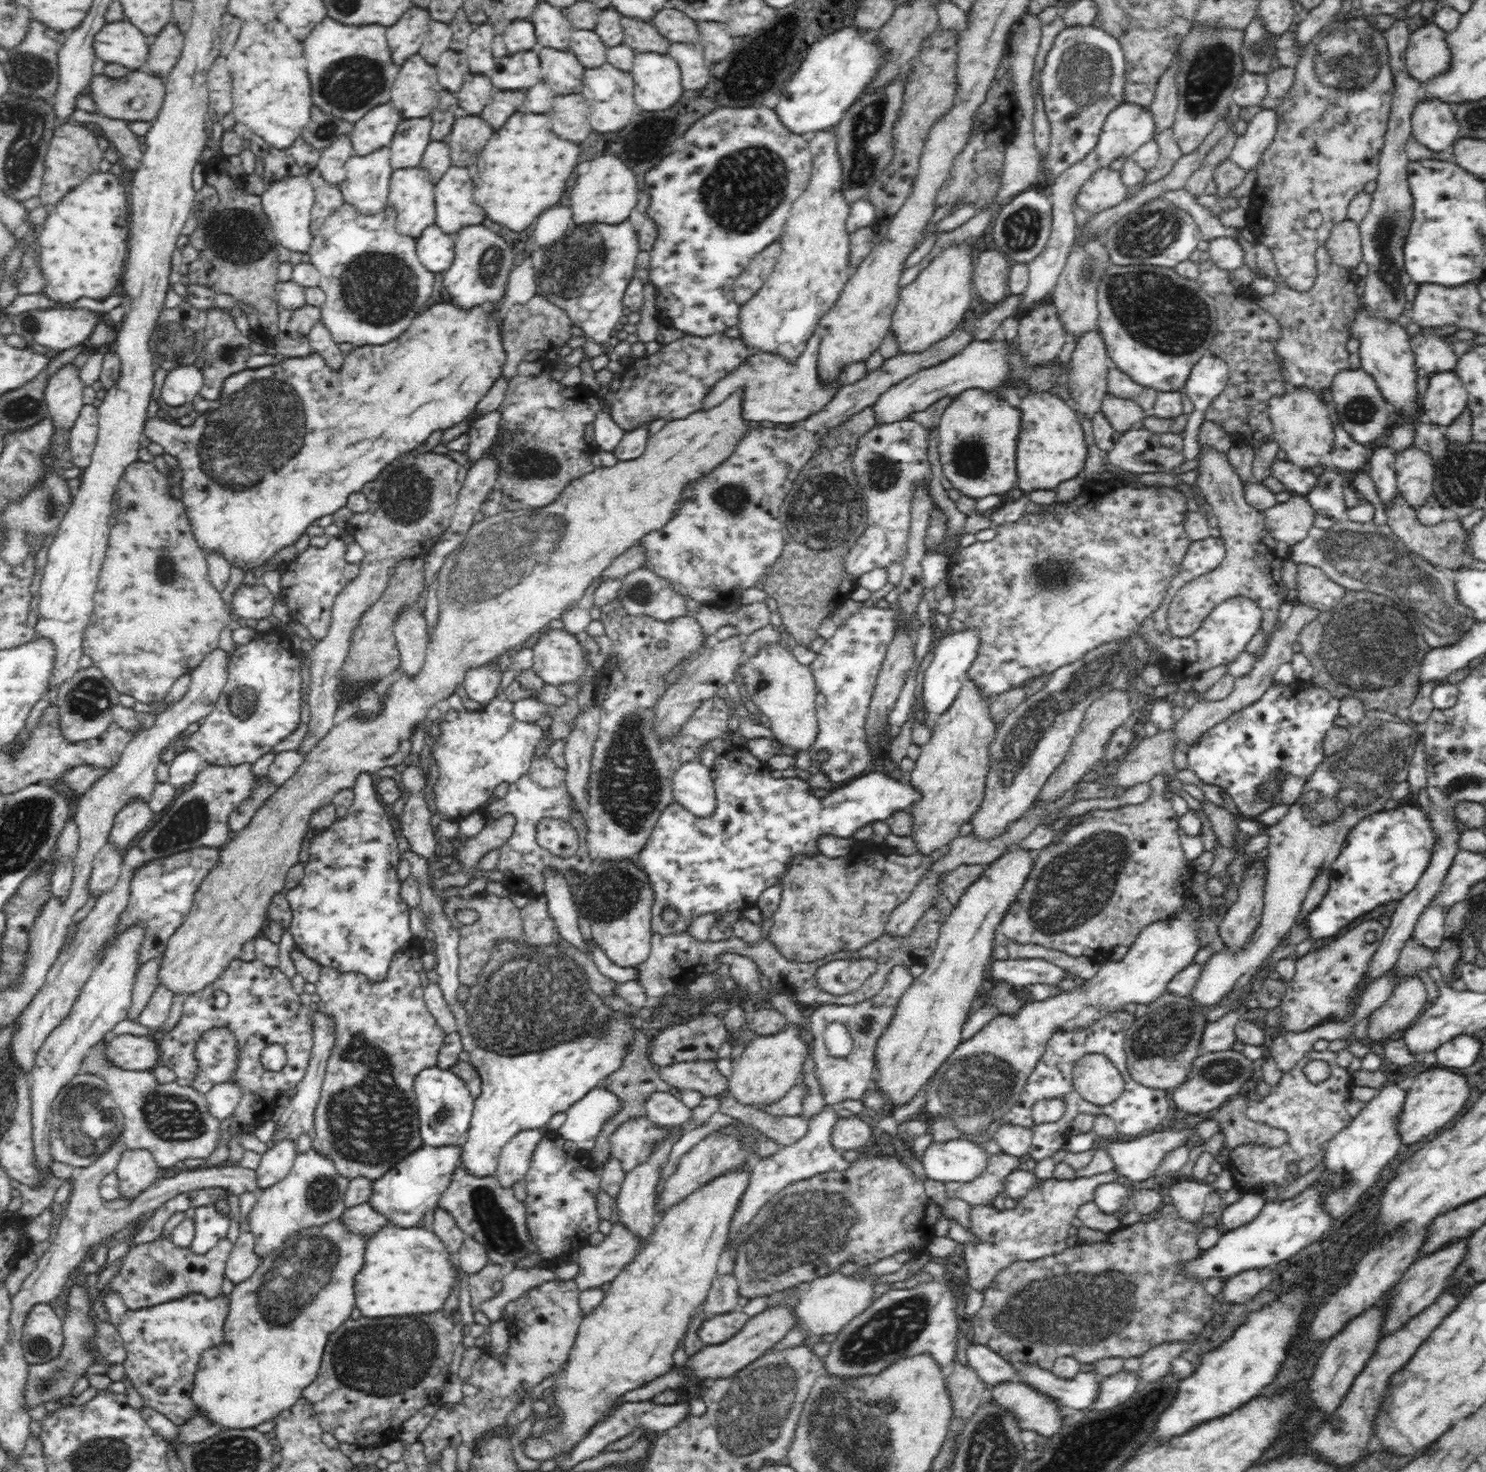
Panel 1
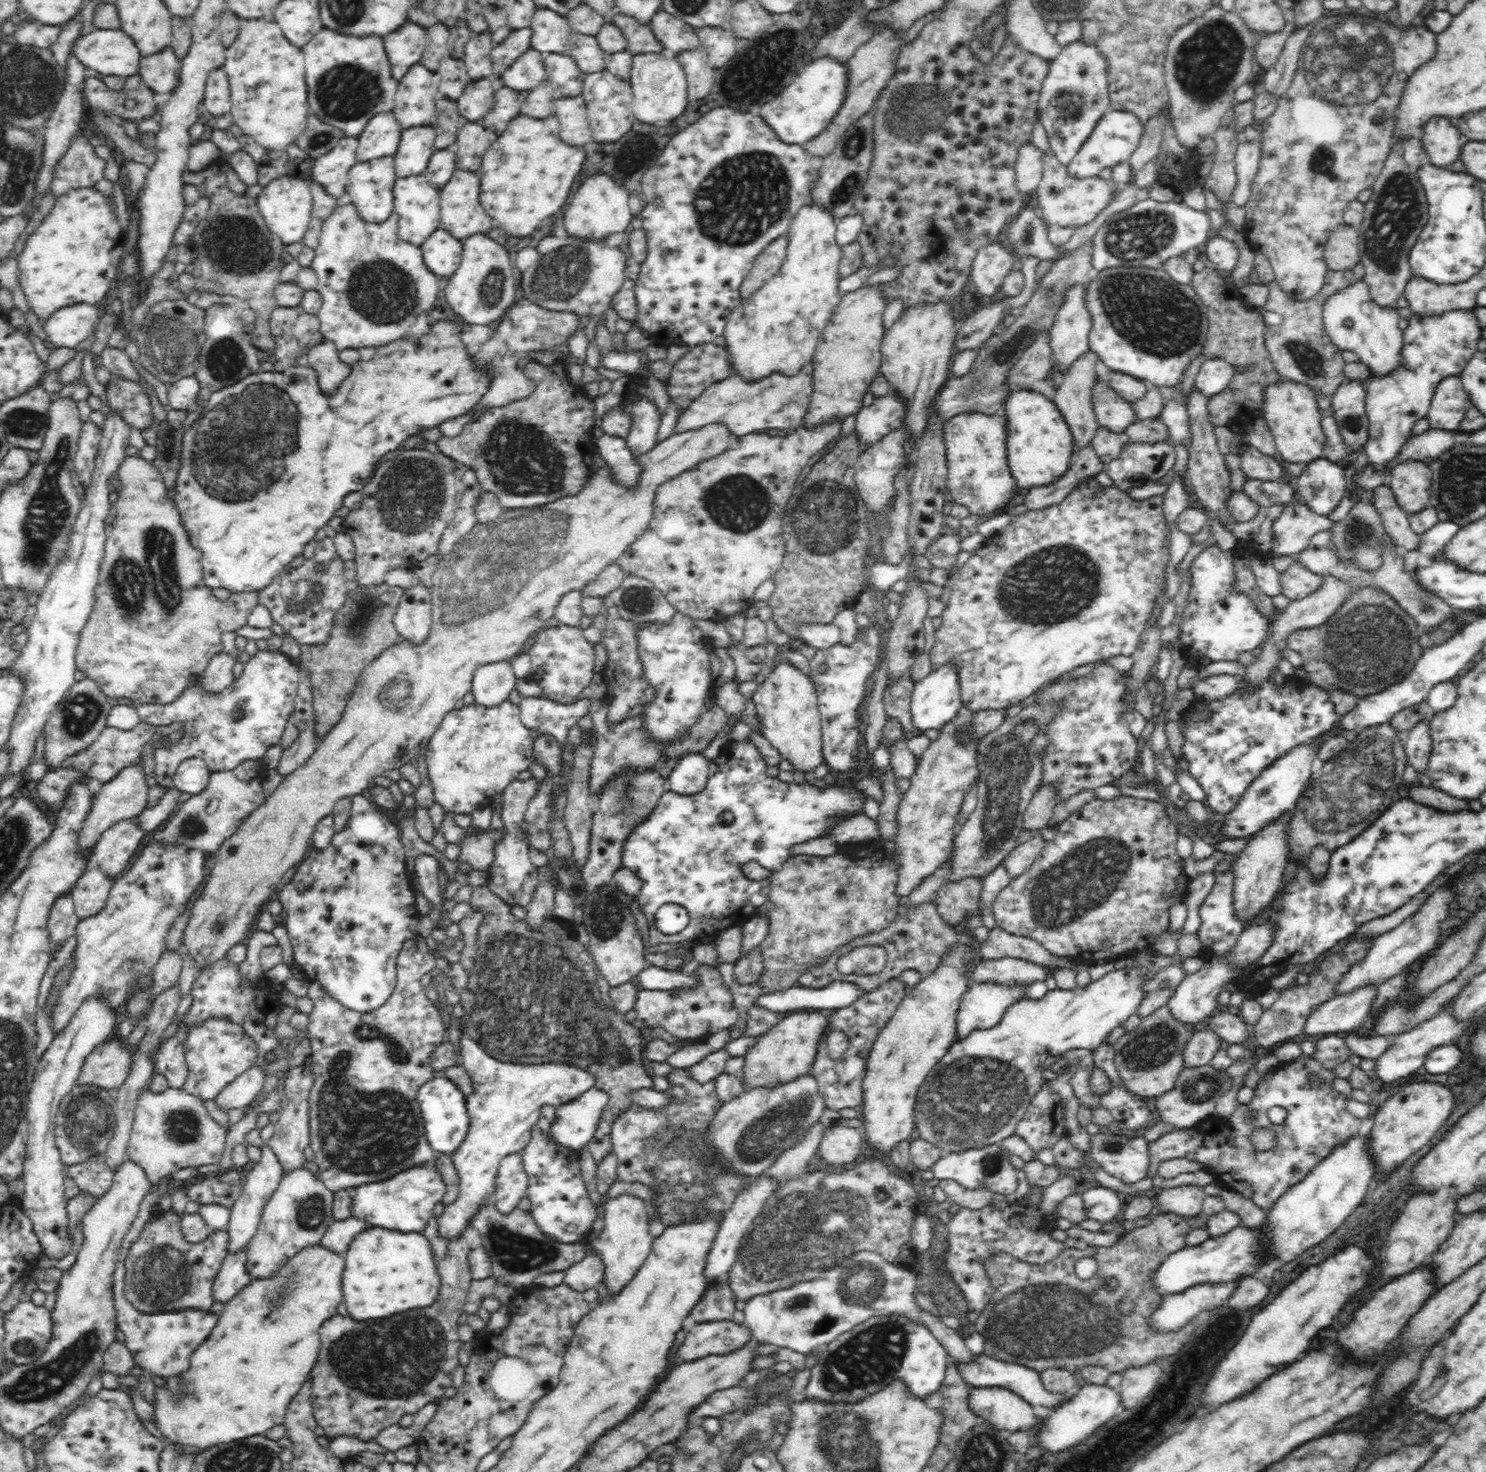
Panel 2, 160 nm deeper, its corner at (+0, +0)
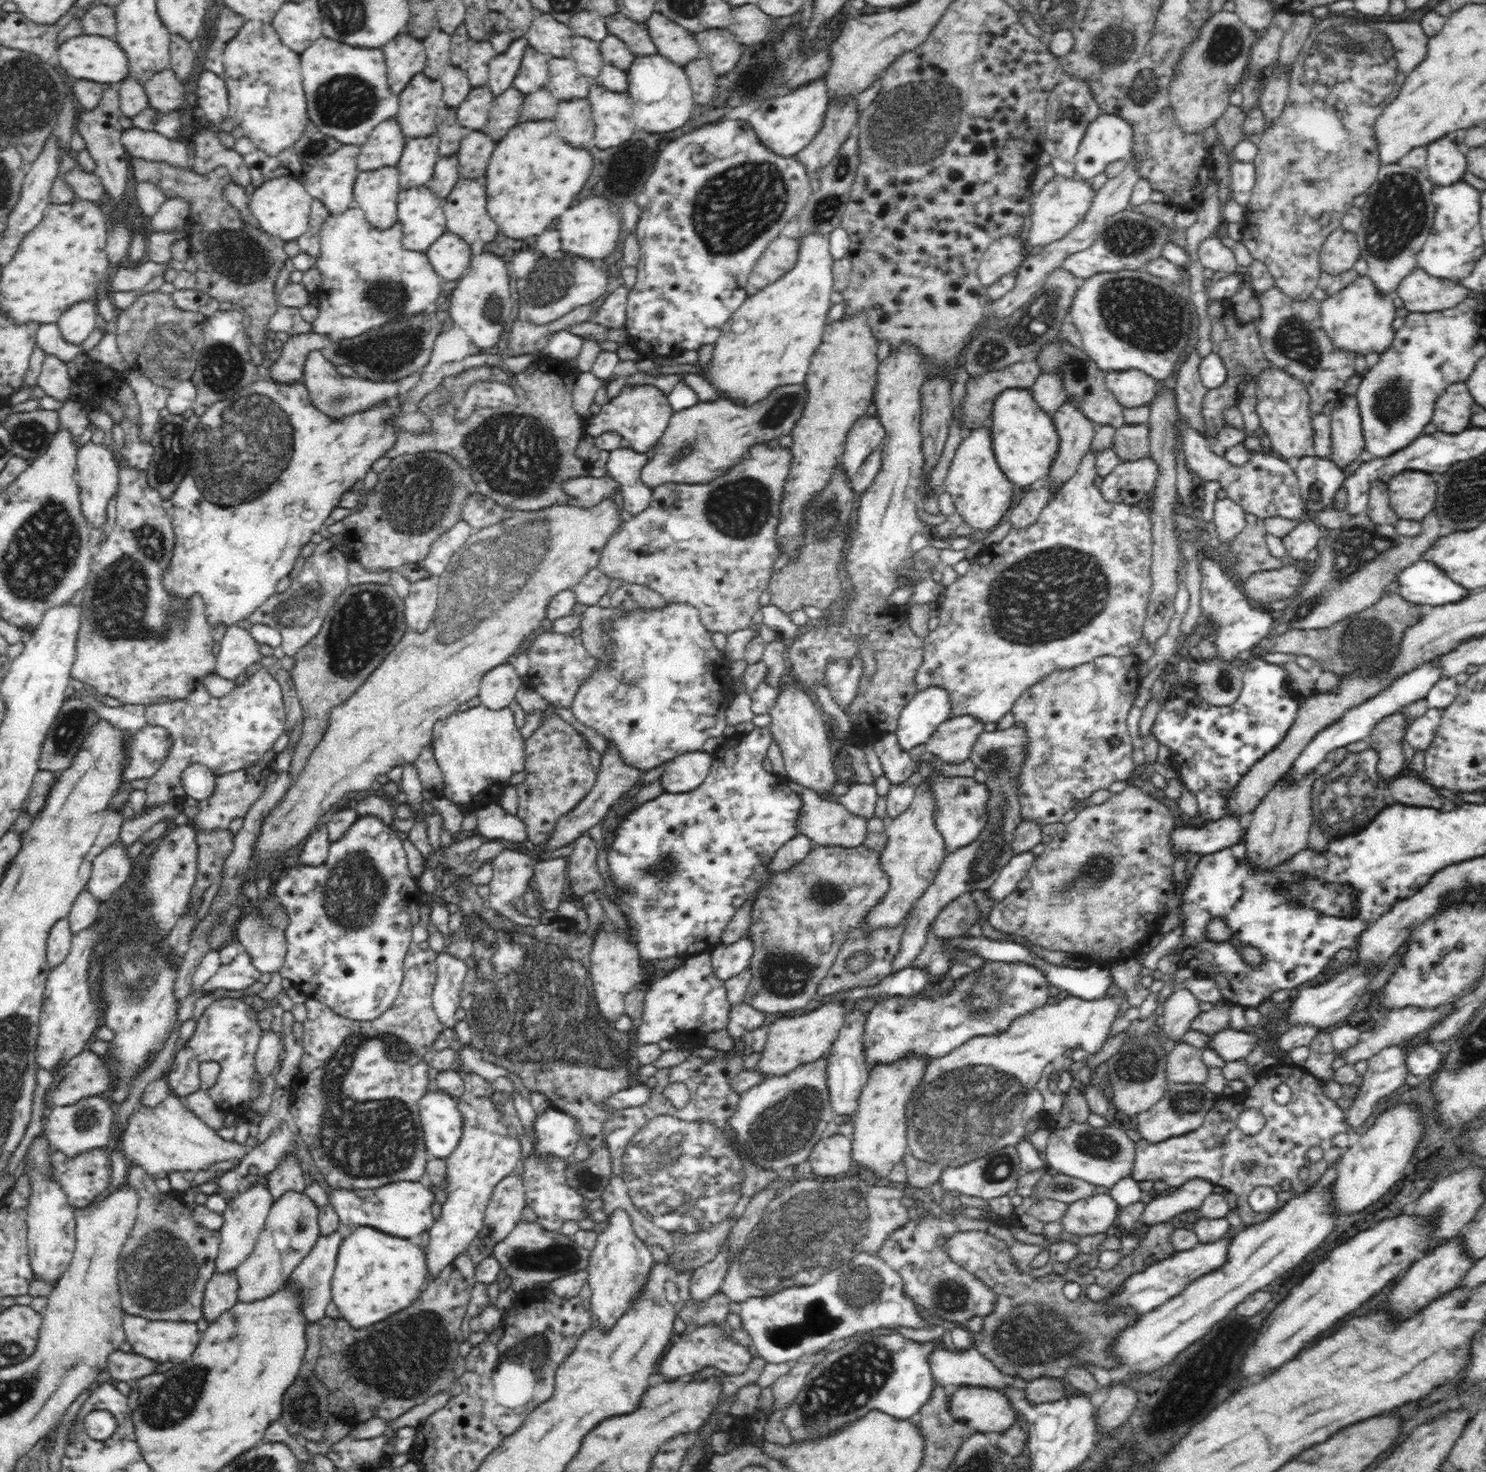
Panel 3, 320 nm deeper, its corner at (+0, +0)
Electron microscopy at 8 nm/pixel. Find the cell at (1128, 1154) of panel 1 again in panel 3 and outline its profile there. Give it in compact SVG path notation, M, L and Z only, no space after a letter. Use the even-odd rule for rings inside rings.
M1070 1122L1066 1126L1051 1131L1046 1145L1046 1165L1052 1172L1076 1177L1090 1184L1103 1185L1111 1189L1116 1182L1128 1177L1135 1160L1134 1141L1126 1135L1126 1131L1116 1127L1094 1128L1087 1122Z

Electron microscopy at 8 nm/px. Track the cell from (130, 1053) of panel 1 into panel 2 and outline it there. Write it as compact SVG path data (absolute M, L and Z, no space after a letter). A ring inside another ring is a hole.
M108 1040L85 1058L76 1085L92 1085L106 1090L118 1088L126 1080L132 1062L124 1044Z

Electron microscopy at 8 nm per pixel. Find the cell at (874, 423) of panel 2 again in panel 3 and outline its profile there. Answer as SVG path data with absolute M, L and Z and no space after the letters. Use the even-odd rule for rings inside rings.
M864 415L854 424L846 438L845 452L840 459L840 466L845 468L846 477L850 482L866 458L882 446L884 438L885 431L877 416L867 418Z

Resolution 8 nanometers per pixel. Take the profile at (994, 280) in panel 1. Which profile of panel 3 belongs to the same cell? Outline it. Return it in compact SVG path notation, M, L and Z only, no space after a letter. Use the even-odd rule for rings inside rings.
M1006 235L991 242L986 254L979 259L976 276L980 286L986 288L993 285L1003 276L1014 272L1022 264L1027 255L1020 237Z

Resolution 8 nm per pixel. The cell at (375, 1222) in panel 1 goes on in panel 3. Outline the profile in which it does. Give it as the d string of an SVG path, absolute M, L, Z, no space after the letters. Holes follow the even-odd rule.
M334 1231L328 1236L319 1235L316 1244L293 1270L286 1281L294 1282L304 1293L304 1317L315 1322L324 1317L330 1302L330 1280L336 1266L336 1256L342 1236Z

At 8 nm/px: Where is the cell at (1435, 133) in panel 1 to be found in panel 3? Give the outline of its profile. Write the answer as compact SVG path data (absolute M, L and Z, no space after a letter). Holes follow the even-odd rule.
M1443 136L1428 144L1425 172L1432 184L1444 186L1462 181L1466 168L1466 155L1460 152L1460 145L1452 137Z

